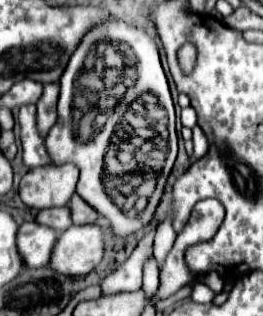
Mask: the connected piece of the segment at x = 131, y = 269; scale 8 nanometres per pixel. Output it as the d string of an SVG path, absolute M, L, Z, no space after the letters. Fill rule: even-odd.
M150 227L144 239L138 241L132 255L102 281L104 295L112 295L120 291L138 291L142 287L142 265L152 253L152 241L154 241L154 227Z

